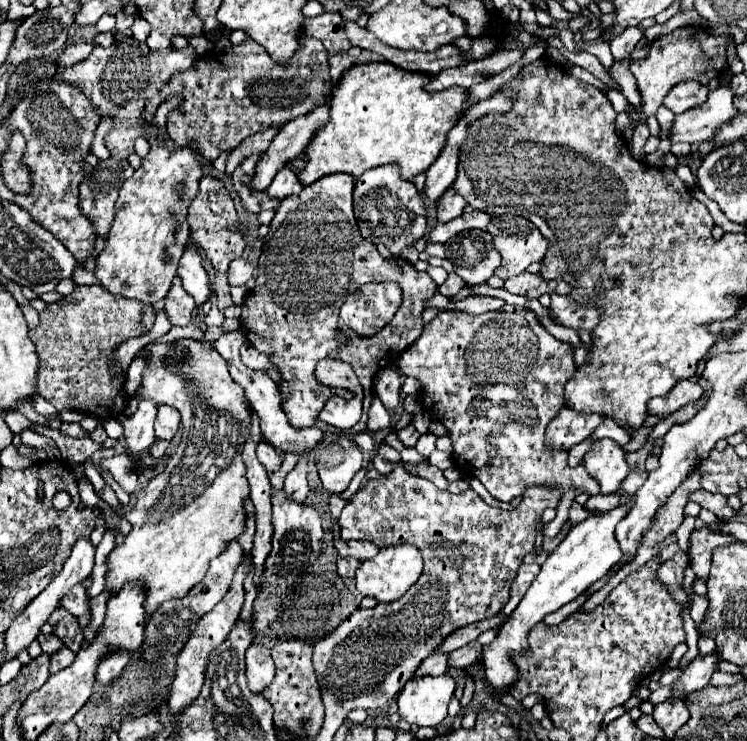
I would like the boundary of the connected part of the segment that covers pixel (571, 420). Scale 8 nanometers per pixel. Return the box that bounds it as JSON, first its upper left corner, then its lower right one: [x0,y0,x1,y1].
[545,406,603,450]

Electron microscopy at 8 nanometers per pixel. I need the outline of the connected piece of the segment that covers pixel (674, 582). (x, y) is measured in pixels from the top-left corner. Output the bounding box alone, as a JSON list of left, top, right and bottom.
[659,552,689,606]

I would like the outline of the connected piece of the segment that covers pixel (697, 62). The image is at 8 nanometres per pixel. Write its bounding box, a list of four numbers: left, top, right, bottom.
[631,26,731,116]

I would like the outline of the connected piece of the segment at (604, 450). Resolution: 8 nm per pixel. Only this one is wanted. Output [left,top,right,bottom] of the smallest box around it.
[583,438,629,494]

